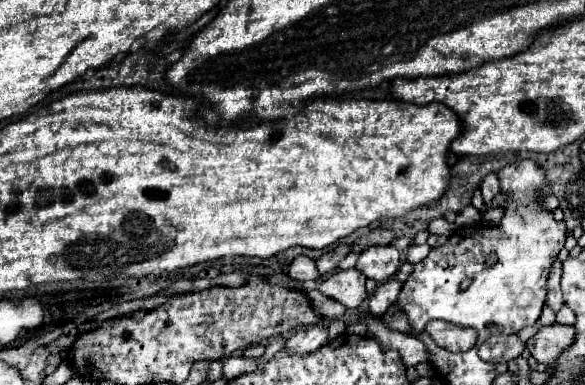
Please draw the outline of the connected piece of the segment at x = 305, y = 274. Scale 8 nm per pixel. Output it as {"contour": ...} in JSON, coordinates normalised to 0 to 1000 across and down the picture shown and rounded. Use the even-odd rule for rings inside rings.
{"contour":[[[506,665],[496,686],[492,717],[503,722],[503,727],[540,727],[544,722],[540,681],[526,665]]]}

